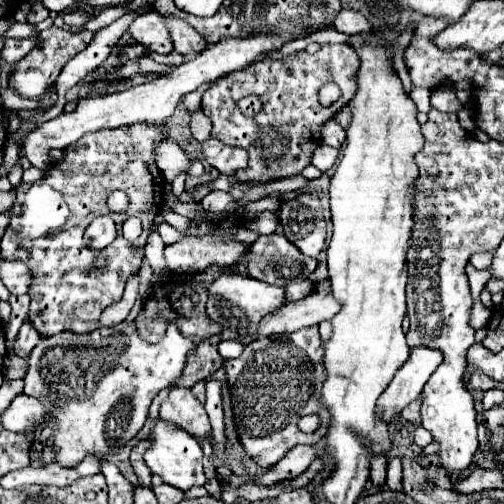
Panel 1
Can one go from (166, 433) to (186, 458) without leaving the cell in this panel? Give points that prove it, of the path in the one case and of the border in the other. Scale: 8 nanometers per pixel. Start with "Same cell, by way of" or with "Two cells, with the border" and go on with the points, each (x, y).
Same cell, by way of (184, 459)

